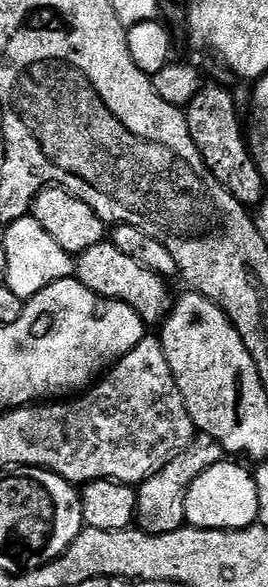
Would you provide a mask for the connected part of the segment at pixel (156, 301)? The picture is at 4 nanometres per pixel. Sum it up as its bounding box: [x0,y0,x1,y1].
[76,242,167,326]

